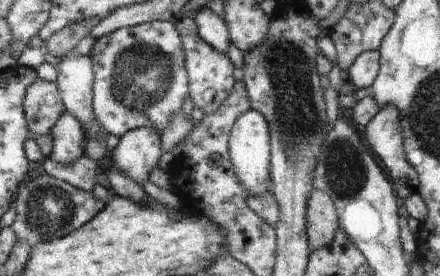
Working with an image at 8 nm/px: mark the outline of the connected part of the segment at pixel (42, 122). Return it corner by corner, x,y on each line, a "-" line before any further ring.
38,80
29,88
24,100
28,125
36,135
51,135
61,116
68,112
56,82

